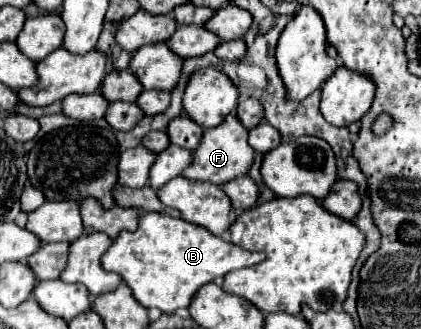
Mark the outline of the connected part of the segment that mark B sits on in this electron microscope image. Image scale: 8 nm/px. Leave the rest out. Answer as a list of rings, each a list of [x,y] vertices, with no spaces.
[[[142,213],[138,229],[122,231],[104,253],[102,267],[120,273],[144,307],[158,307],[164,313],[174,313],[178,307],[188,307],[202,285],[210,281],[220,283],[226,273],[252,267],[264,259],[266,253],[242,249],[200,225],[160,213]]]

